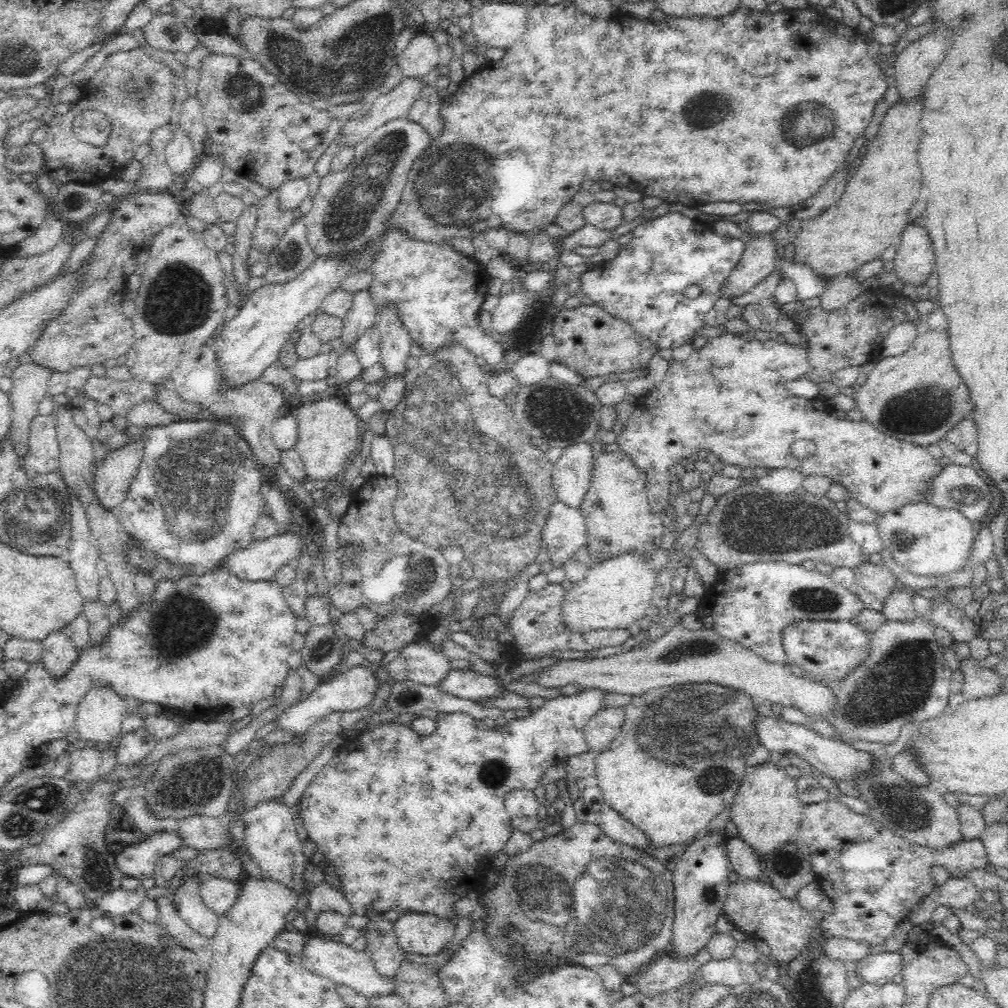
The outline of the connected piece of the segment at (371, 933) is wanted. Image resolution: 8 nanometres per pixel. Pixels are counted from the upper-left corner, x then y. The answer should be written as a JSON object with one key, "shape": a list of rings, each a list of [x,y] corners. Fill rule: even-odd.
{"shape":[[[373,918],[367,927],[364,951],[373,960],[377,973],[382,978],[392,978],[405,961],[405,952],[394,935],[394,924]]]}

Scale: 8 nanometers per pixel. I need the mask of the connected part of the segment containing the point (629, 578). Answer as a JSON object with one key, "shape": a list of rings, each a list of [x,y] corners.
{"shape":[[[632,551],[590,564],[584,580],[574,583],[566,591],[560,612],[562,619],[574,633],[588,629],[624,629],[633,622],[641,622],[646,608],[650,606],[650,598],[656,588],[656,577],[648,559],[640,558]]]}

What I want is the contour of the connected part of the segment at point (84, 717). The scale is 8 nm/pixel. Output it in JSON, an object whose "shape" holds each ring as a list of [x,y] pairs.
{"shape":[[[94,682],[76,710],[74,726],[79,738],[106,743],[118,740],[122,722],[129,716],[128,705],[129,702],[113,688],[103,682]]]}

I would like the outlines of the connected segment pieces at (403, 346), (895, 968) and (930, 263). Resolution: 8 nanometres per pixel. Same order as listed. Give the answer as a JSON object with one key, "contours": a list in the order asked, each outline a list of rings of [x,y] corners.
{"contours":[[[[384,306],[382,310],[377,310],[377,318],[375,321],[375,328],[380,332],[381,342],[381,366],[386,370],[388,375],[396,377],[398,380],[403,380],[399,377],[402,373],[407,373],[406,362],[410,358],[410,348],[413,341],[410,339],[408,330],[405,325],[400,321],[395,306]]],[[[900,951],[870,953],[858,962],[846,963],[846,966],[847,971],[854,971],[864,981],[880,986],[900,977],[901,971],[904,969]]],[[[910,224],[902,232],[900,246],[893,258],[893,270],[897,272],[897,278],[906,285],[920,285],[927,283],[932,270],[935,269],[935,252],[929,232]]]]}

